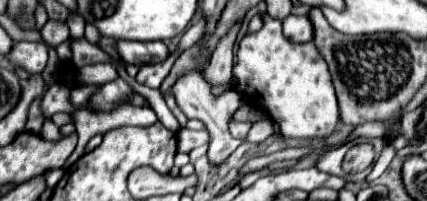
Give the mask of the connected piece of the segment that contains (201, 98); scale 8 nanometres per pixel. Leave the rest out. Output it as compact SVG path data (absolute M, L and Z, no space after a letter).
M189 72L189 74L181 76L181 78L175 82L175 86L173 86L173 94L175 94L177 104L181 106L181 110L183 110L187 116L195 116L195 118L199 118L199 120L205 122L205 126L207 126L210 135L207 152L208 158L213 164L221 164L235 151L239 144L241 144L239 140L231 138L231 134L229 134L229 120L231 120L231 114L233 114L241 104L245 104L243 96L237 94L235 90L225 90L223 94L213 96L209 84L205 82L205 78L203 78L199 72Z

